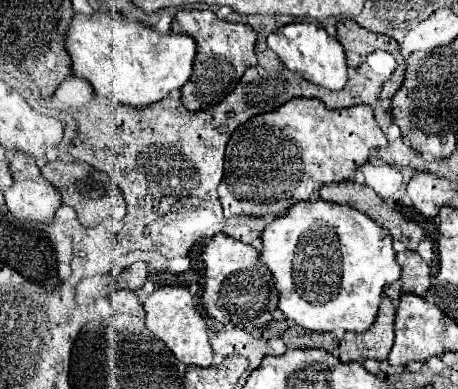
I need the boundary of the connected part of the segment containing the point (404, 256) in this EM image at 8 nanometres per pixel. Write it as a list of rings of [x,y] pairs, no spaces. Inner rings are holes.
[[[410,250],[398,252],[396,260],[402,266],[402,276],[400,276],[402,292],[410,292],[424,298],[430,288],[430,266],[420,258],[418,252]]]

